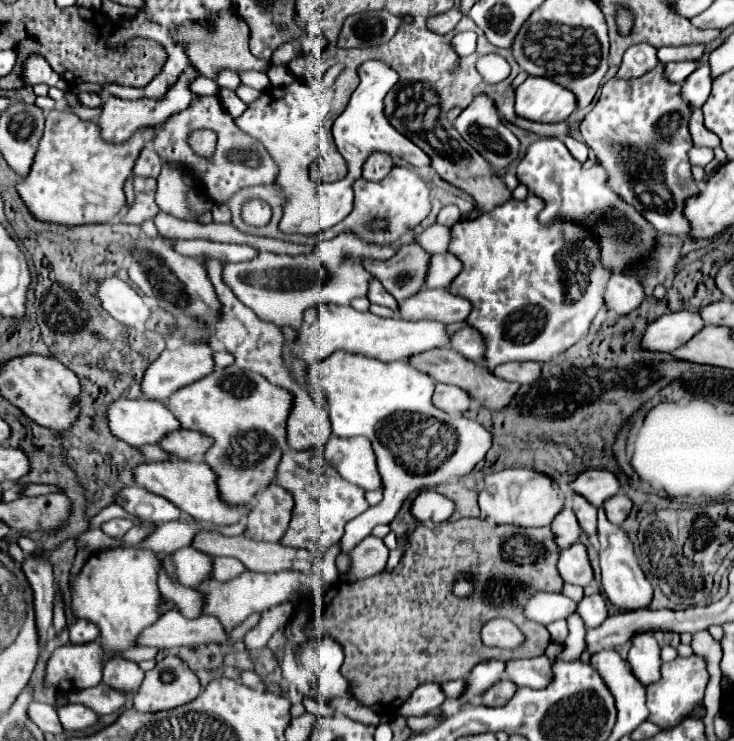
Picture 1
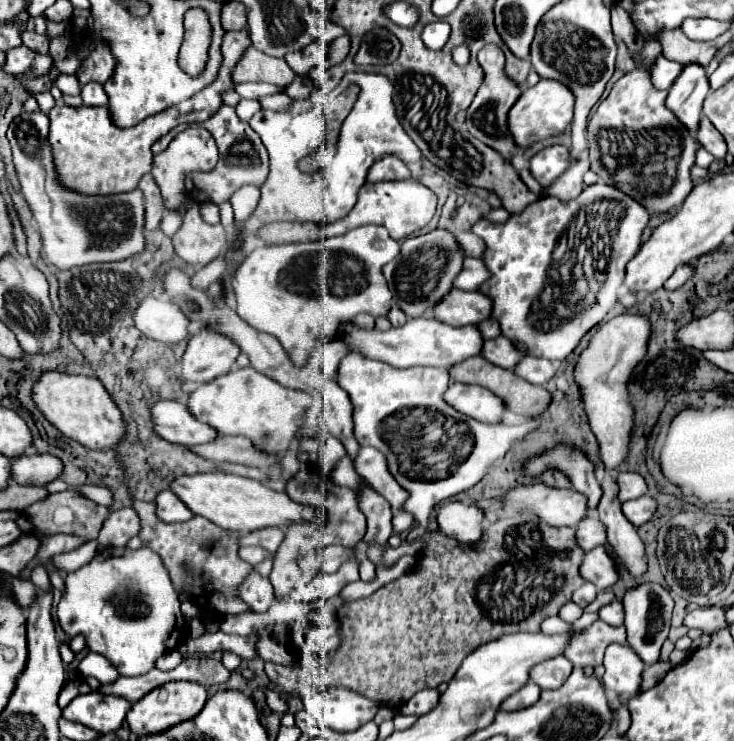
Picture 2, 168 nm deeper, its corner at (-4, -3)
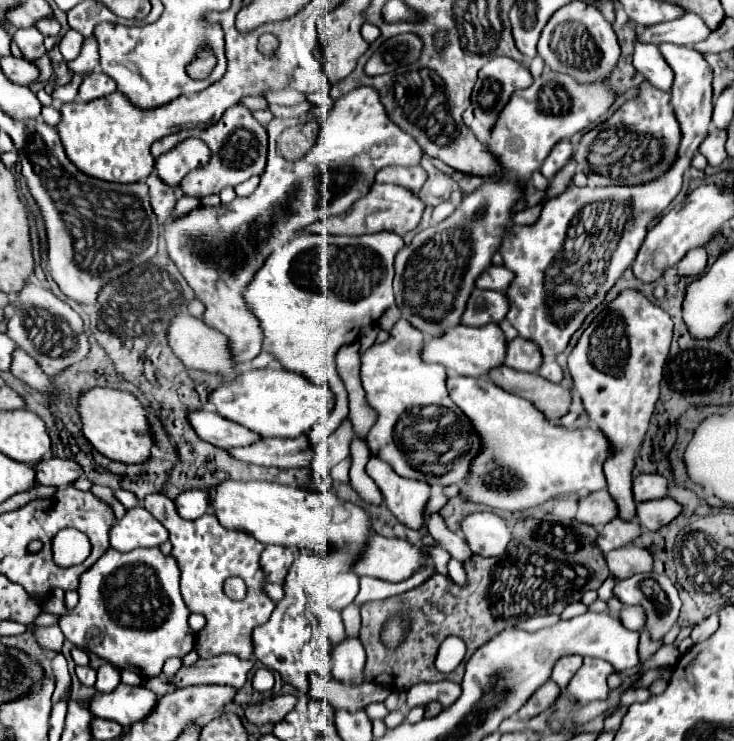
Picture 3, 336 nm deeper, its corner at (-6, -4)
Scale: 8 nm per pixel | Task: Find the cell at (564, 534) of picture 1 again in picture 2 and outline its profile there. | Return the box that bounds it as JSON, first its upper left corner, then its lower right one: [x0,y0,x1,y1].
[576,517,606,551]

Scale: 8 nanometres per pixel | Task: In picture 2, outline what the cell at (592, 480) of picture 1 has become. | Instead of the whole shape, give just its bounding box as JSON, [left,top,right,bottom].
[618,473,648,503]

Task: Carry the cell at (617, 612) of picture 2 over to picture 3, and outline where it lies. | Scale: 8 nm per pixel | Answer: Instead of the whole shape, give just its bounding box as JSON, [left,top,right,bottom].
[620,606,644,630]

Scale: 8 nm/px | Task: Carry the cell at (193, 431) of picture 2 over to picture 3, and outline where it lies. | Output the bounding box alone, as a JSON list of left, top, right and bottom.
[188,410,260,448]

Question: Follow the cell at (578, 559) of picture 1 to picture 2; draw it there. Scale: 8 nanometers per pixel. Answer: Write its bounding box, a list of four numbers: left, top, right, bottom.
[580,547,620,589]

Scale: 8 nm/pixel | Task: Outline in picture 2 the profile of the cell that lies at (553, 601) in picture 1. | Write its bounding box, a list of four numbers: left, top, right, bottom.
[558,601,584,625]

